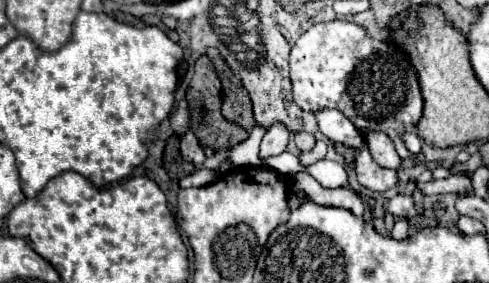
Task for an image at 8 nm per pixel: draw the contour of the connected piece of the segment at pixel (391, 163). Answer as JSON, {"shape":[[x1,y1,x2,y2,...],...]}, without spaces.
{"shape":[[368,131,366,133,366,143,368,143,370,155,374,157,374,161,380,167,386,167,386,169,398,169,400,167,402,159,396,153,394,143,392,143,392,139,386,133,382,133,382,131]]}

